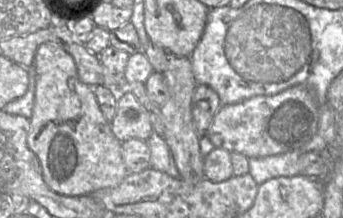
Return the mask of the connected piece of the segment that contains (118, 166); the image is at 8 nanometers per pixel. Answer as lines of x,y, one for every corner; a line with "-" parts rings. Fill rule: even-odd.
45,42
38,46
33,66
36,76
35,95
27,144
38,157
48,186
63,195
81,196
121,183
129,173
123,160
122,142
112,131
95,94
87,84
80,81
73,57
56,43

